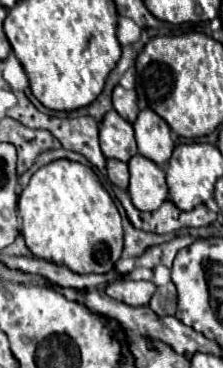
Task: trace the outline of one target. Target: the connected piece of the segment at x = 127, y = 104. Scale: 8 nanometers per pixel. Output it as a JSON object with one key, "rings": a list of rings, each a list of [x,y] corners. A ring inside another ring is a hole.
{"rings":[[[117,85],[113,89],[113,107],[115,111],[129,123],[135,123],[137,115],[139,115],[139,105],[137,105],[137,93],[135,89],[123,89],[121,85]]]}

